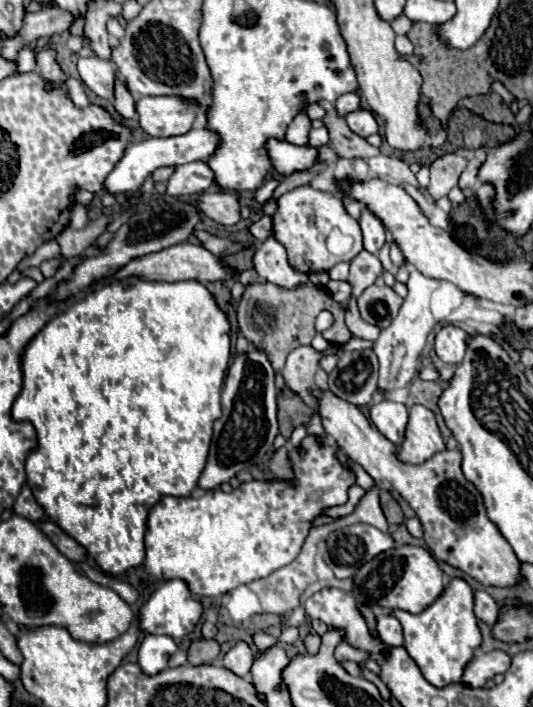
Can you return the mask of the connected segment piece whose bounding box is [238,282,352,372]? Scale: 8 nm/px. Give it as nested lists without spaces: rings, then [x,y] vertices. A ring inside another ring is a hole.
[[[252,282],[244,288],[244,294],[240,298],[238,324],[240,324],[242,334],[254,346],[260,346],[268,352],[268,358],[270,358],[274,370],[280,372],[284,368],[288,352],[302,344],[310,344],[310,340],[314,338],[314,334],[316,334],[314,320],[320,310],[330,310],[336,318],[334,326],[324,330],[322,336],[330,344],[344,346],[352,338],[352,332],[348,330],[348,326],[344,322],[346,308],[344,308],[344,304],[332,300],[328,296],[328,292],[318,286],[300,286],[296,290],[280,290],[280,286],[272,286],[272,282]]]

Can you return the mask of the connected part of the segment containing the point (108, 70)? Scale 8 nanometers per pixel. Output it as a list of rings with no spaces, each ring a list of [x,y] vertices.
[[[96,56],[80,58],[78,60],[78,74],[82,82],[96,92],[104,100],[114,98],[114,76],[116,76],[116,64],[112,60],[102,60]]]

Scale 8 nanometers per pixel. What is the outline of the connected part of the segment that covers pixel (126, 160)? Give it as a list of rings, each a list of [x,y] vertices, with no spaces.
[[[192,128],[186,134],[180,136],[168,136],[168,138],[148,138],[138,144],[128,144],[128,150],[124,150],[124,156],[120,162],[114,166],[114,170],[108,174],[104,186],[112,194],[134,194],[142,188],[146,176],[154,172],[160,166],[180,166],[186,162],[202,160],[206,162],[212,158],[212,150],[220,146],[220,136],[214,130],[208,128]]]

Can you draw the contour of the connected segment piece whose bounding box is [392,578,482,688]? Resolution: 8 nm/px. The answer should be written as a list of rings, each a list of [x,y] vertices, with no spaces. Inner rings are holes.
[[[452,578],[442,594],[420,614],[410,614],[404,610],[392,610],[400,620],[404,632],[404,648],[418,664],[422,676],[436,688],[450,682],[460,682],[464,666],[472,660],[474,650],[480,646],[482,636],[478,630],[478,620],[474,616],[474,594],[466,580]]]

